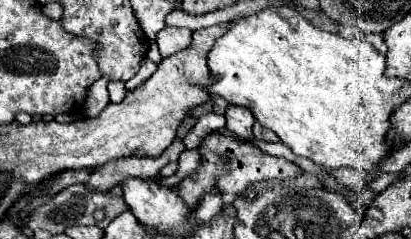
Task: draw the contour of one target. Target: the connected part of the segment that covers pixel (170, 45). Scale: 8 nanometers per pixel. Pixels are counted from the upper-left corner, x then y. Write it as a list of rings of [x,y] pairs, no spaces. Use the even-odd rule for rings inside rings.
[[[164,27],[158,37],[156,37],[156,43],[158,43],[158,49],[160,49],[160,55],[162,59],[164,57],[170,57],[182,49],[186,49],[190,45],[190,37],[192,37],[192,31],[190,29],[182,29],[182,27]]]

